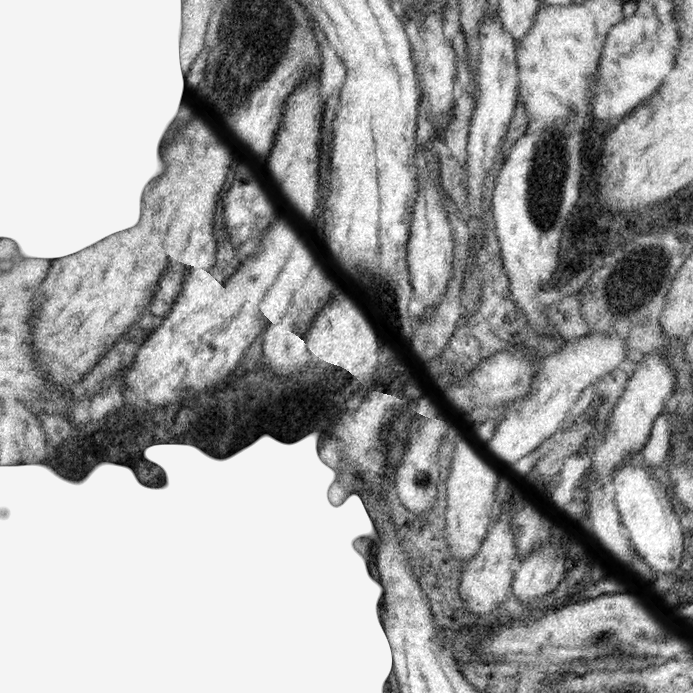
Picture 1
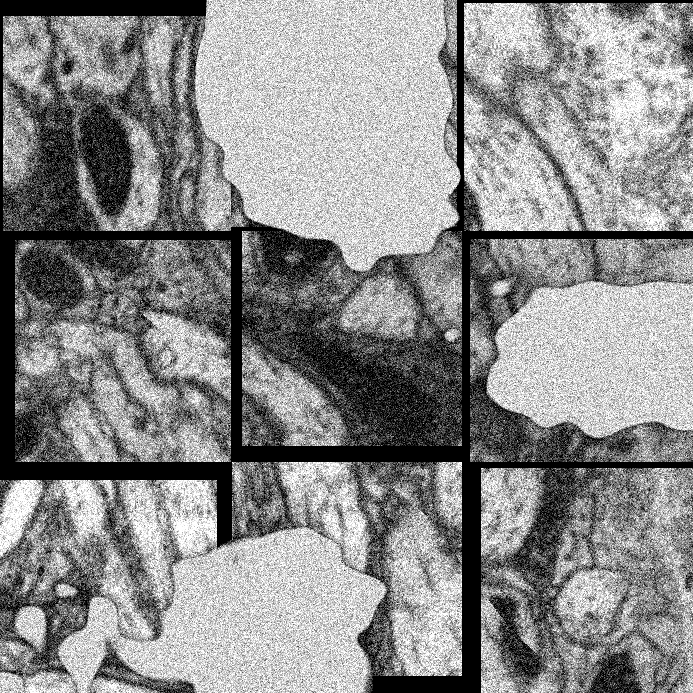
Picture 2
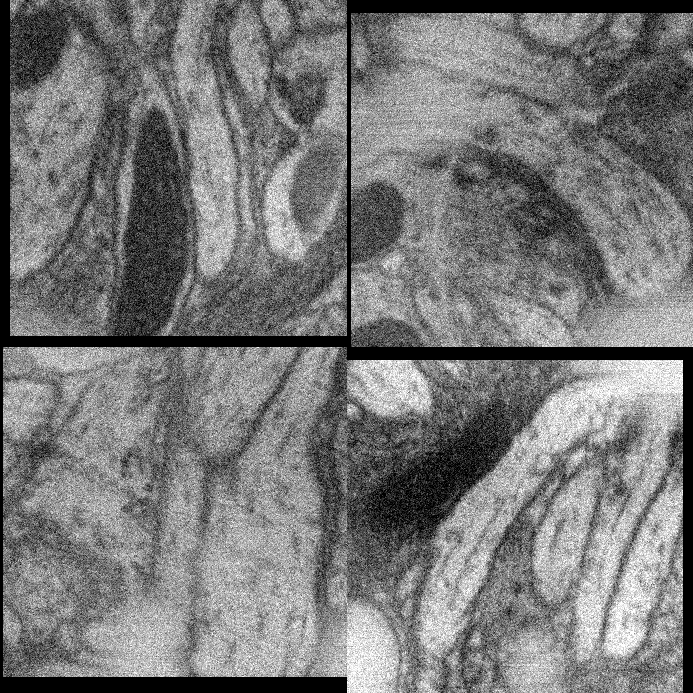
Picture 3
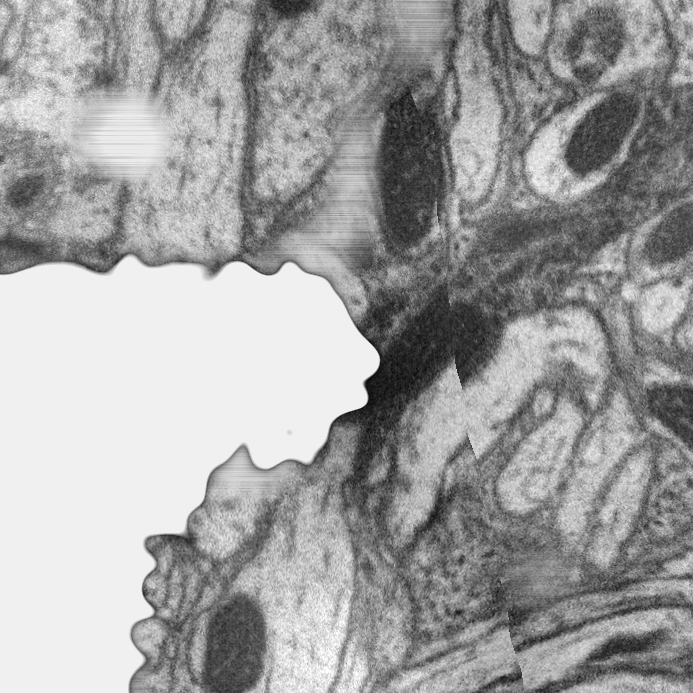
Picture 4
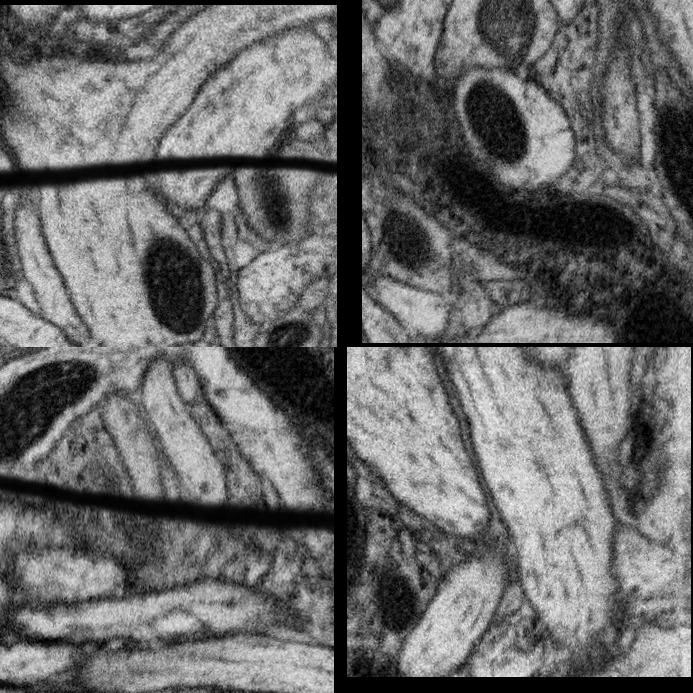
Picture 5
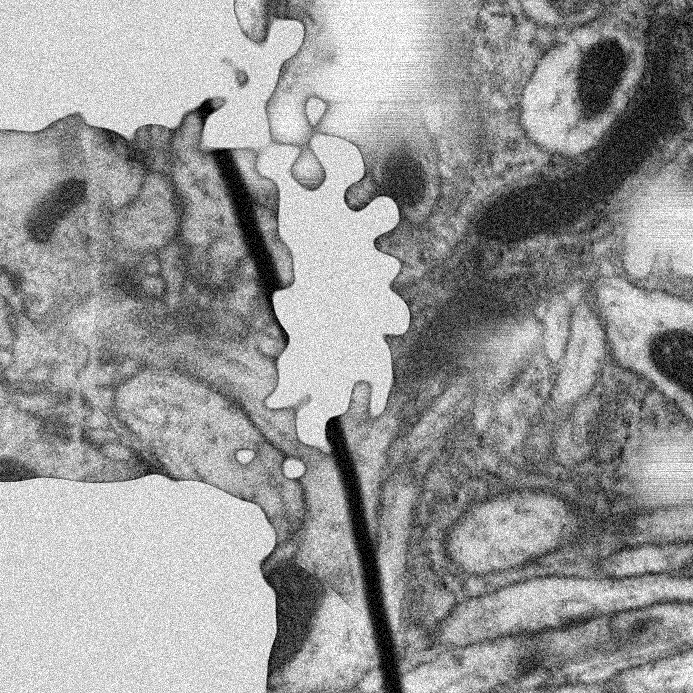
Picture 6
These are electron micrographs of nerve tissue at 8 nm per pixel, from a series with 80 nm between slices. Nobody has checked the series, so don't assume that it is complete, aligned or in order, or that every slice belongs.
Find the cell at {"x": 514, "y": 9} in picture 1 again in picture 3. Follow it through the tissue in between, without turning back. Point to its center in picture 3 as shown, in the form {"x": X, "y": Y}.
{"x": 276, "y": 13}

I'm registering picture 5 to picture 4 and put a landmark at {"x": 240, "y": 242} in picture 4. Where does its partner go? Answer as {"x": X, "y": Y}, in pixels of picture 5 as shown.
{"x": 524, "y": 591}

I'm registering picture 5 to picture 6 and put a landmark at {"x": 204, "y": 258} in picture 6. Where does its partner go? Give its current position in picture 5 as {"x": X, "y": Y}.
{"x": 580, "y": 601}

